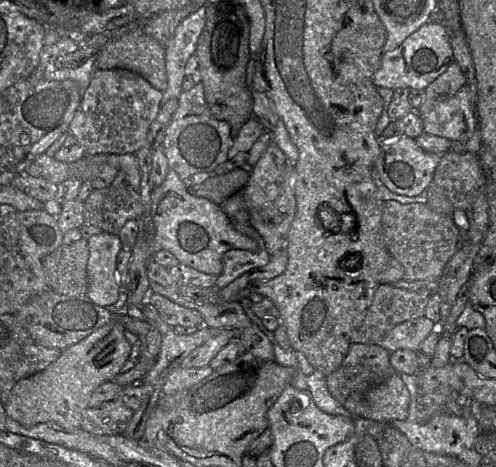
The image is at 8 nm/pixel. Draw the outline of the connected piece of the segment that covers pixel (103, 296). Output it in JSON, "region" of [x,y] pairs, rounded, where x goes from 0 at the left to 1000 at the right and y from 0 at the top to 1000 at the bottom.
{"region":[[[204,495],[175,512],[173,634],[196,655],[228,653],[242,630],[232,602],[232,555],[246,533],[236,503]]]}

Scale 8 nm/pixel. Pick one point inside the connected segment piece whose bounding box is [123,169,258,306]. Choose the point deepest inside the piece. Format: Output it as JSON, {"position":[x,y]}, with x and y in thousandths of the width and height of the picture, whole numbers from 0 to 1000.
{"position":[395,495]}

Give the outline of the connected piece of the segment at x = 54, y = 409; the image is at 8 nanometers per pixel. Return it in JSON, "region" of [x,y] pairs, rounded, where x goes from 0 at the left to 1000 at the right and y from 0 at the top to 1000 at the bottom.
{"region":[[[224,687],[129,747],[89,792],[38,814],[6,865],[12,887],[48,914],[99,906],[133,925],[157,921],[183,844],[210,818],[226,816],[260,764],[264,739],[250,709],[238,687]]]}

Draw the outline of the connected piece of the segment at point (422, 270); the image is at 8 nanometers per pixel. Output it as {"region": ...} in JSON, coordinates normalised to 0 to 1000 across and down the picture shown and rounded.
{"region":[[[776,430],[770,484],[782,537],[817,578],[813,600],[883,602],[903,559],[935,516],[935,501],[915,478],[911,463],[881,456],[851,435]]]}

